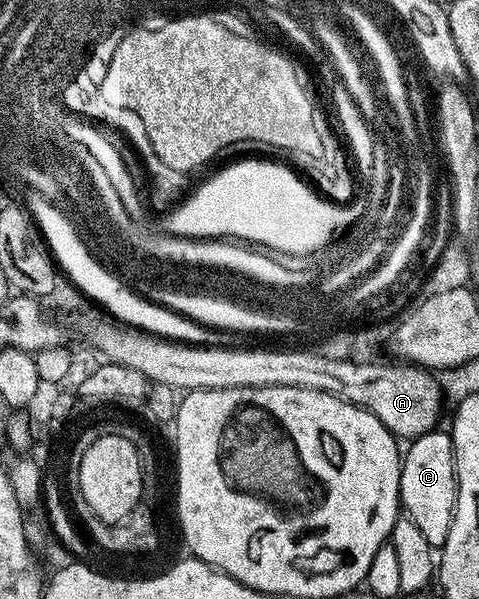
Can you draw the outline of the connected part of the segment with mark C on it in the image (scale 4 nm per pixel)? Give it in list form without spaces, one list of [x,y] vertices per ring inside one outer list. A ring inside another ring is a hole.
[[[435,430],[426,432],[423,436],[413,437],[409,444],[410,449],[407,452],[405,449],[402,456],[402,473],[400,474],[398,499],[405,515],[409,516],[412,522],[416,522],[416,527],[424,533],[424,538],[428,538],[428,542],[432,547],[438,550],[446,543],[448,530],[452,528],[454,507],[458,497],[458,475],[454,465],[454,440],[450,437],[449,431]]]

